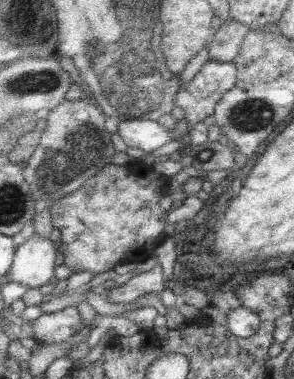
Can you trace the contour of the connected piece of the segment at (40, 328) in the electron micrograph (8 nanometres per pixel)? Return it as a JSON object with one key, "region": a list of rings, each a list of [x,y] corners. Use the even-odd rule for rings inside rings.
{"region":[[[68,306],[56,313],[42,314],[31,322],[34,339],[47,344],[66,342],[76,331],[83,328],[77,306]]]}

